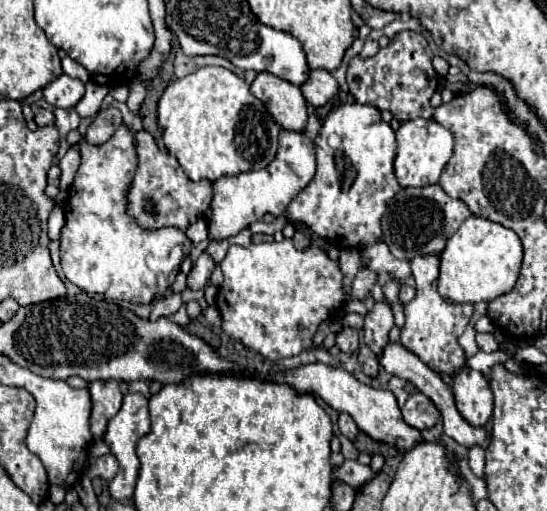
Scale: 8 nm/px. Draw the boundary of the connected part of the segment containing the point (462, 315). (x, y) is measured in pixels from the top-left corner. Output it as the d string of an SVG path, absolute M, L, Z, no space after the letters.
M437 254L415 256L411 260L411 270L417 282L417 296L405 306L405 328L401 330L401 344L409 352L419 356L431 370L453 376L455 370L465 366L465 354L457 344L457 338L465 332L473 316L473 304L451 304L437 294L437 278L439 278Z

